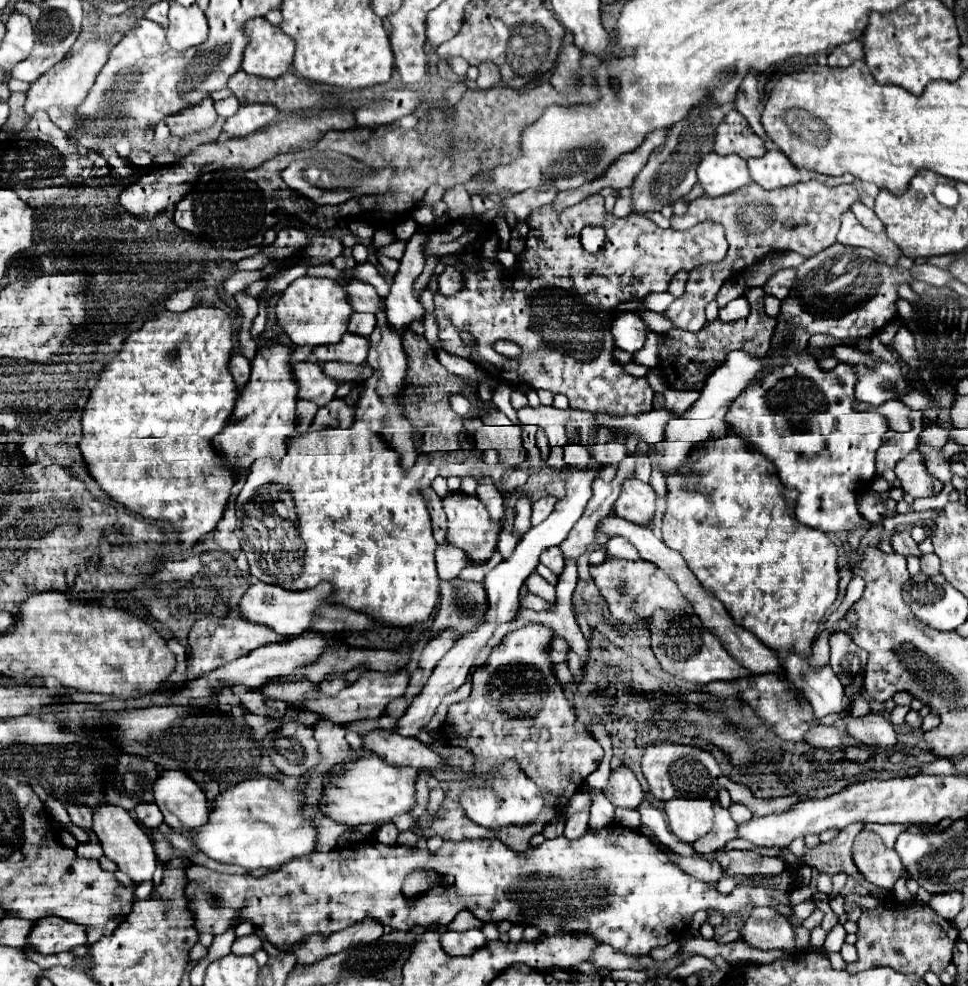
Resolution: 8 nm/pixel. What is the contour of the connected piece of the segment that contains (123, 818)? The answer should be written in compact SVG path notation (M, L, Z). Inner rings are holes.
M107 803L97 805L97 807L93 807L93 827L91 829L95 831L105 857L115 861L119 871L127 873L133 879L133 883L139 885L153 877L153 871L157 867L157 855L153 851L149 837L143 833L143 829L131 817L129 811L125 811L123 807L117 807L117 805L107 805Z

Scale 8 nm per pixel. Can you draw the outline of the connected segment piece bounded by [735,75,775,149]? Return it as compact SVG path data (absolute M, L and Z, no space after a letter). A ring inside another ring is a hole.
M747 75L741 83L741 91L737 93L735 99L735 109L741 111L741 115L745 115L745 119L749 121L751 129L765 141L767 149L775 149L773 141L769 139L769 135L765 133L763 125L761 125L761 113L757 109L759 105L759 91L757 91L757 77L755 75Z

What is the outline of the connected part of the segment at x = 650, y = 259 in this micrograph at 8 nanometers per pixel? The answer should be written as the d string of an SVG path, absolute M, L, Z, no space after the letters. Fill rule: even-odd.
M593 195L573 207L563 209L561 213L555 213L551 205L545 205L527 219L531 231L527 235L527 247L519 255L517 269L513 269L509 275L509 281L505 279L505 267L497 267L495 263L489 263L487 259L481 259L481 269L465 267L463 263L457 265L457 259L453 255L441 259L441 273L447 265L461 267L463 275L463 287L457 295L445 297L437 291L437 275L433 273L429 281L429 289L433 291L435 299L435 319L439 325L439 341L441 347L457 357L469 359L475 365L479 365L485 375L489 375L493 381L503 379L505 371L517 371L519 379L527 383L533 389L547 389L551 393L563 393L569 397L571 409L583 409L591 413L605 411L609 415L637 415L643 411L653 409L653 389L643 377L633 377L623 371L623 367L613 359L611 351L615 349L613 337L611 337L611 323L615 317L615 307L629 299L643 299L649 293L655 293L655 287L651 291L651 281L661 281L661 291L667 291L669 281L679 271L693 271L701 265L719 263L727 255L727 239L723 233L723 227L713 221L705 221L693 229L687 231L675 231L673 227L661 229L651 219L643 215L627 215L627 217L615 217L609 215L603 207L603 197ZM583 227L603 227L605 229L605 245L599 253L589 253L581 245L581 231ZM469 331L475 335L477 345L469 347L463 343L461 333ZM497 339L511 339L521 347L521 355L515 359L507 359L501 353L493 349L493 343Z

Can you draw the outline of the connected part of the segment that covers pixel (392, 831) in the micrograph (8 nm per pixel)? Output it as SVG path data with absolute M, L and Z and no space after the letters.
M387 823L387 825L383 825L383 827L379 827L375 831L377 841L381 841L385 845L395 845L397 843L397 835L399 835L399 831L397 831L397 827L393 823Z

